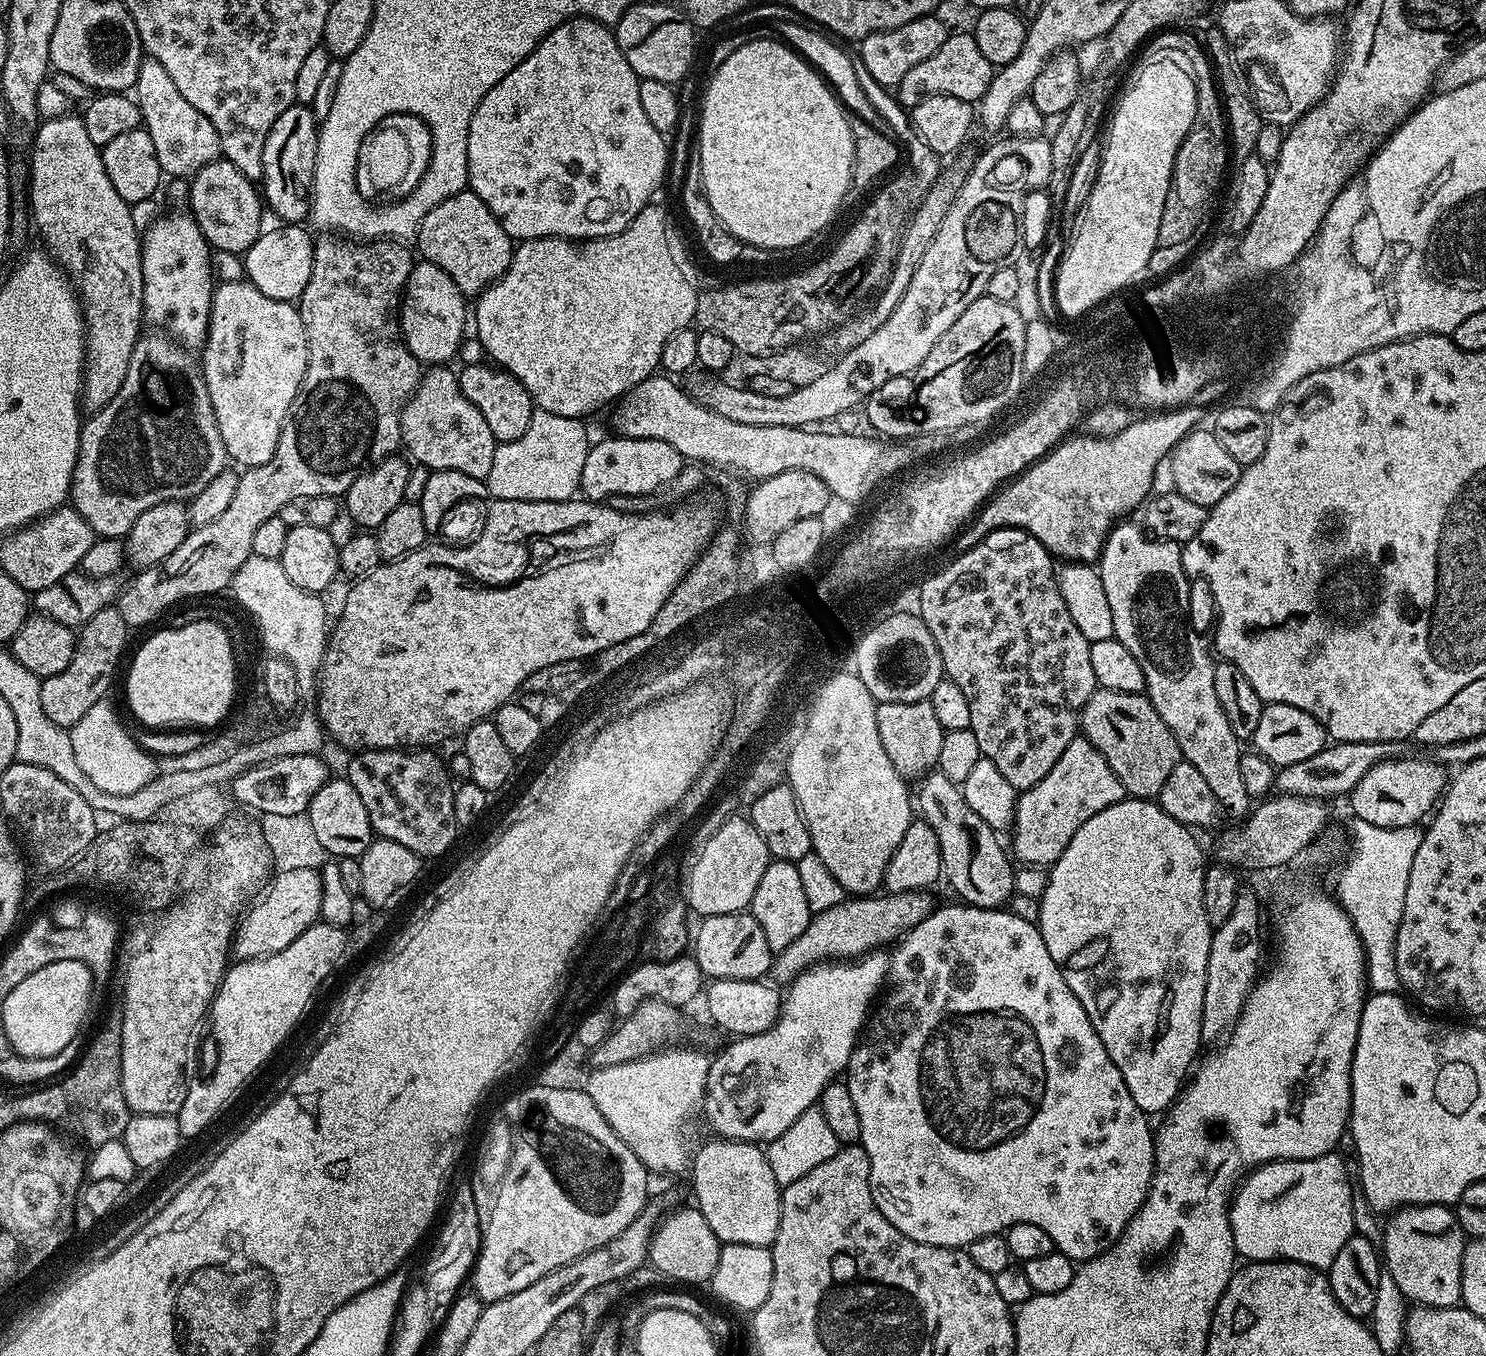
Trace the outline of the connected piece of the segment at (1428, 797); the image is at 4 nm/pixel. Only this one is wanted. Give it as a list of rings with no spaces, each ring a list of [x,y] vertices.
[[[1410,756],[1384,760],[1371,767],[1352,793],[1348,802],[1356,820],[1386,829],[1400,829],[1402,826],[1417,825],[1433,811],[1448,784],[1445,767],[1433,759],[1418,760]]]

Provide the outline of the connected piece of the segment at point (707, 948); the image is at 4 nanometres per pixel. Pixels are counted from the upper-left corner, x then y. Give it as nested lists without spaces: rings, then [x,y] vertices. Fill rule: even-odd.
[[[751,911],[705,916],[699,923],[700,929],[694,932],[694,955],[705,977],[712,980],[764,980],[771,973],[774,953]]]

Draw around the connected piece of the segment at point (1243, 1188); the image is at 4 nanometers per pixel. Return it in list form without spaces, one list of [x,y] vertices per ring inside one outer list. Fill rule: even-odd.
[[[1336,1152],[1309,1160],[1271,1160],[1252,1169],[1236,1189],[1228,1210],[1230,1230],[1234,1234],[1237,1253],[1248,1262],[1289,1260],[1311,1268],[1327,1270],[1338,1258],[1338,1250],[1357,1231],[1356,1208],[1352,1205],[1354,1180],[1348,1177],[1348,1168]]]

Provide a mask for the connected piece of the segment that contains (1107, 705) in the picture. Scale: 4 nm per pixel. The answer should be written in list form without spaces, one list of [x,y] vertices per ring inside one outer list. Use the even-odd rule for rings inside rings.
[[[1097,687],[1080,715],[1080,732],[1106,758],[1110,770],[1122,782],[1125,793],[1138,800],[1159,797],[1170,770],[1182,762],[1180,747],[1162,722],[1158,710],[1139,692],[1119,692]]]

